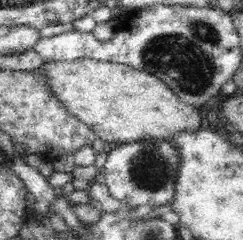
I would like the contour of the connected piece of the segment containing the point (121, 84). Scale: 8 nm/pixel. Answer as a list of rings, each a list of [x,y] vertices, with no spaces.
[[[90,58],[44,62],[42,66],[50,72],[50,86],[59,101],[80,121],[91,126],[102,141],[120,144],[142,139],[166,140],[178,132],[195,132],[202,127],[196,106],[188,105],[148,70]]]

